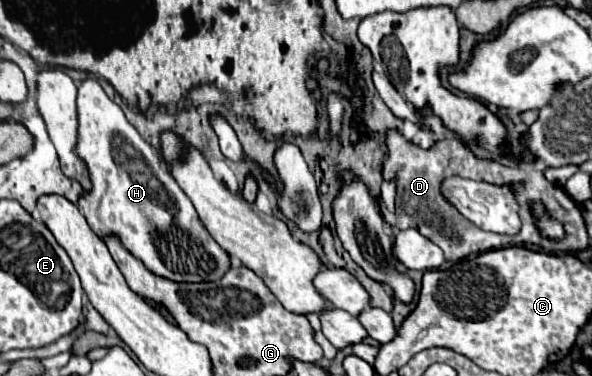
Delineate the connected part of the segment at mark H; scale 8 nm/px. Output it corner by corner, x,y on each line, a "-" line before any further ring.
84,80
78,88
78,146
76,154
86,162
92,190
82,194
78,208
84,214
88,226
98,234
116,234
124,248
140,258
144,266
168,280
194,280
194,282
214,282
230,270
230,256
210,238
208,230
202,226
192,202
182,192
182,188
172,178
170,170
164,170
154,148
138,134
138,130
126,120
118,104
114,104
96,80

